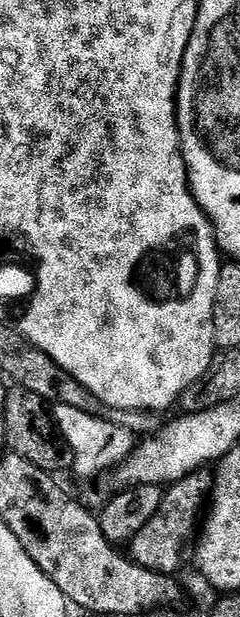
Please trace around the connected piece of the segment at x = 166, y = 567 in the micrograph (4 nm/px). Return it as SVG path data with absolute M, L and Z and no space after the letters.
M201 469L190 473L185 479L171 484L162 497L160 511L142 525L130 544L132 562L150 569L154 573L175 576L176 570L184 563L184 554L189 554L194 540L202 526L202 516L206 511L206 500L211 496L214 475L211 470Z

